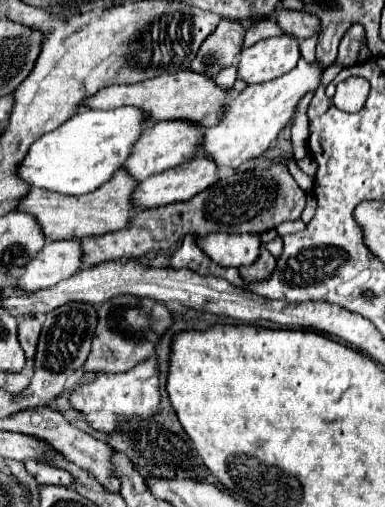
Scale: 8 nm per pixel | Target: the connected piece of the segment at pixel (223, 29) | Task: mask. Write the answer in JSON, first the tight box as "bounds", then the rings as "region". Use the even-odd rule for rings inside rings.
{"bounds":[191,17,247,77],"region":[[[223,17],[215,31],[203,41],[197,57],[191,63],[191,69],[215,77],[219,69],[231,65],[235,55],[241,51],[245,29],[247,27],[241,21]]]}

